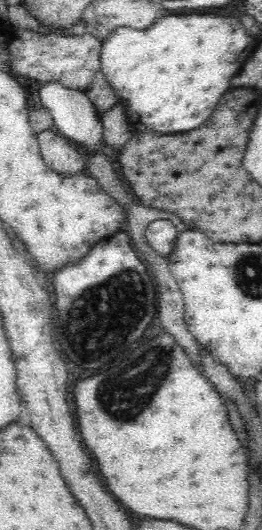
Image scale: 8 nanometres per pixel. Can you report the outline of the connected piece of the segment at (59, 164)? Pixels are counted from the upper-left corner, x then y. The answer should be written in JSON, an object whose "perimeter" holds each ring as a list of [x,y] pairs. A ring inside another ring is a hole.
{"perimeter":[[[54,129],[44,130],[37,135],[42,159],[49,169],[65,177],[85,172],[85,157],[63,135]]]}

